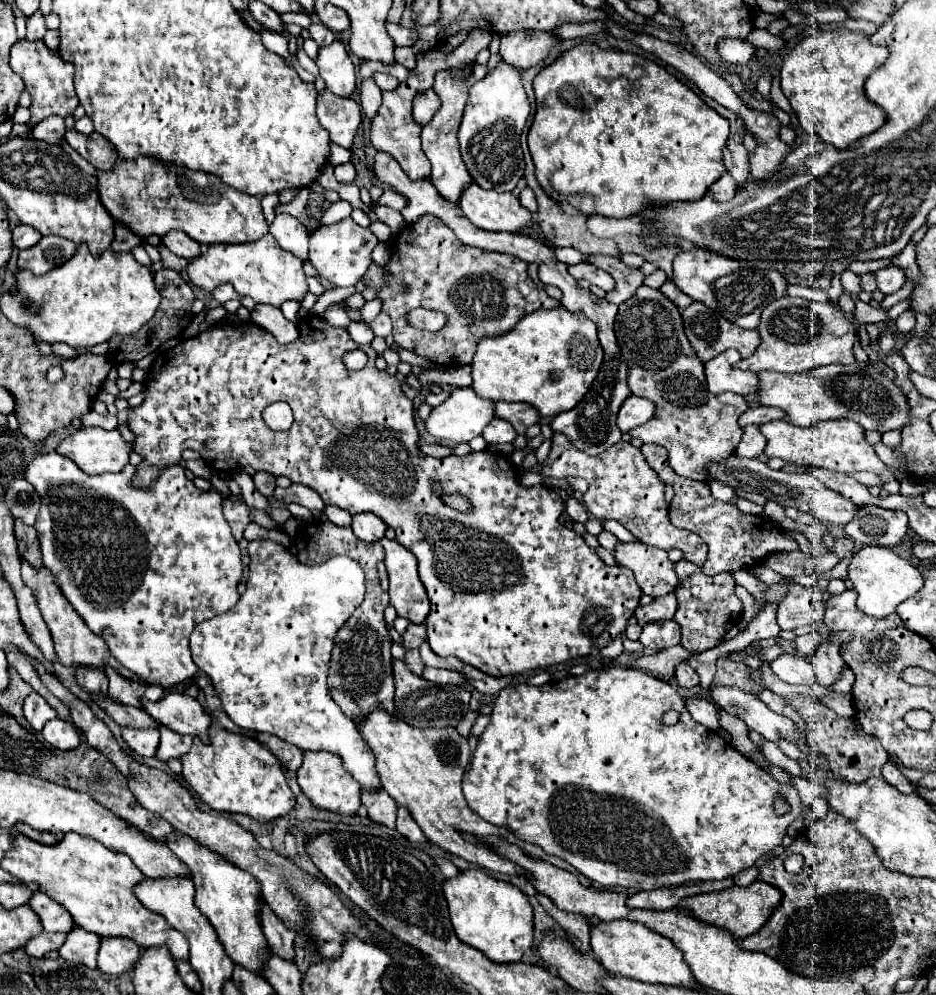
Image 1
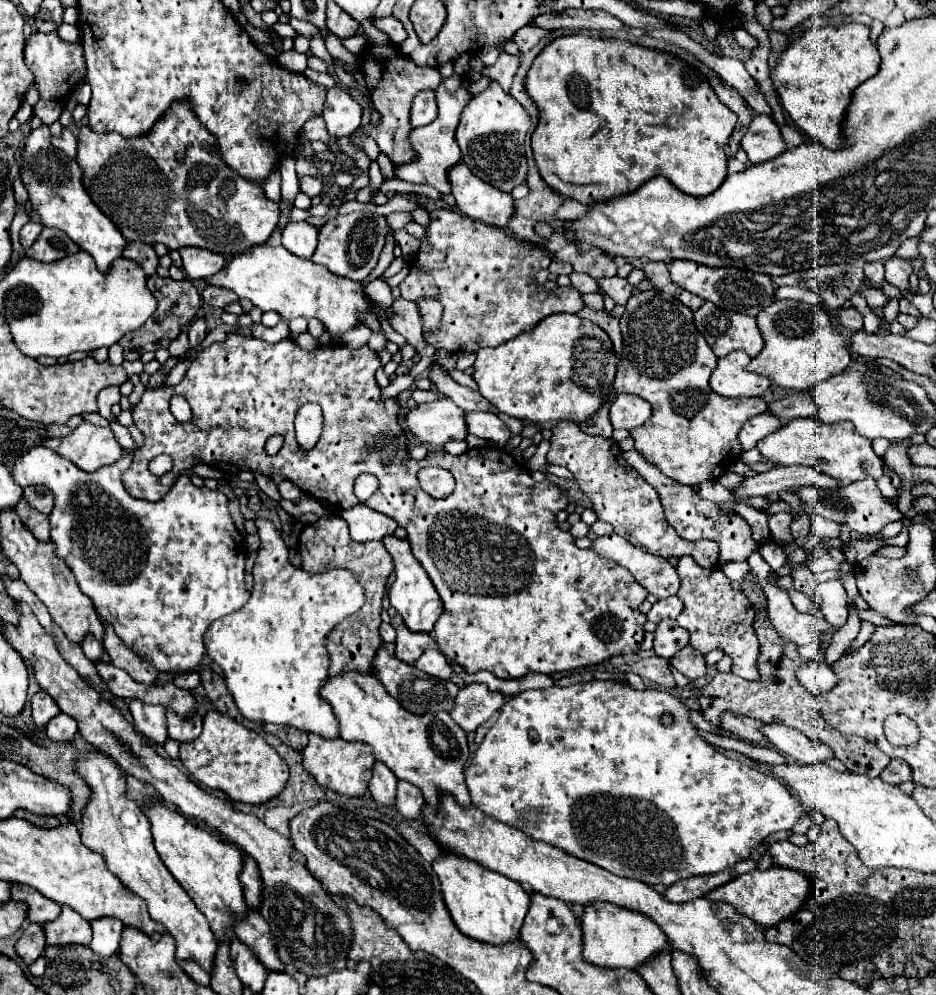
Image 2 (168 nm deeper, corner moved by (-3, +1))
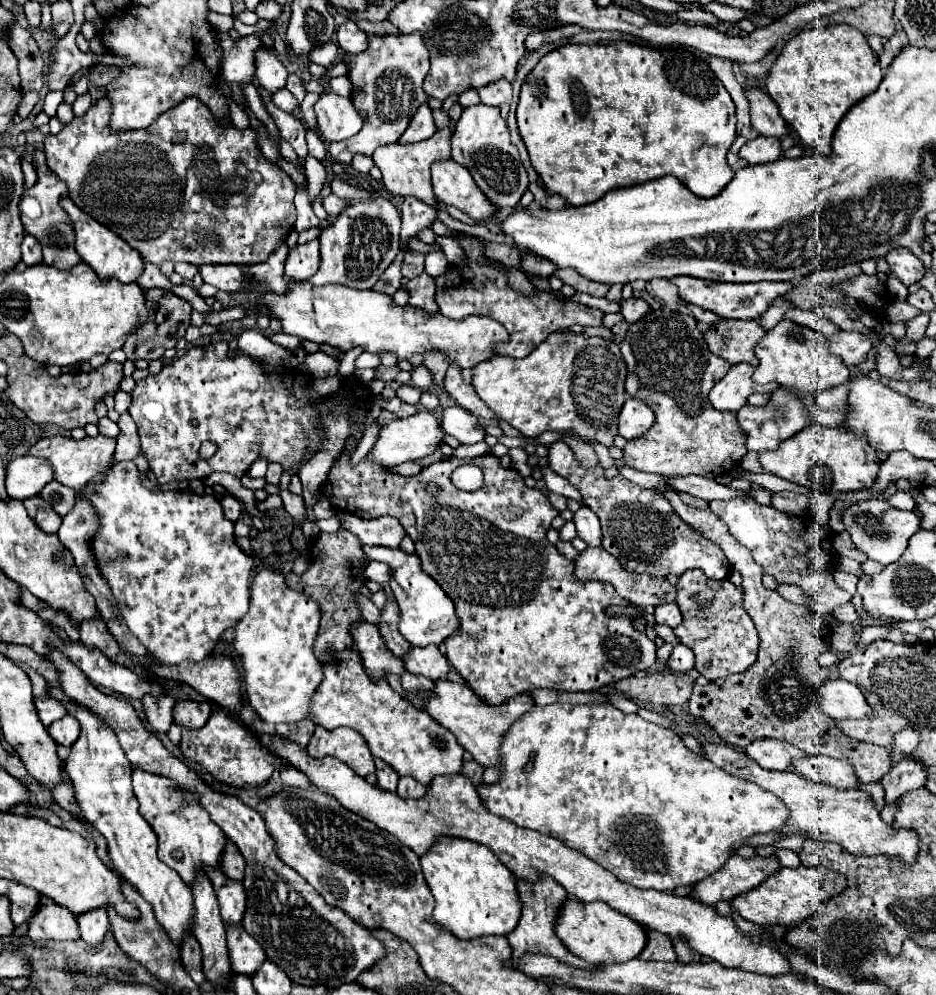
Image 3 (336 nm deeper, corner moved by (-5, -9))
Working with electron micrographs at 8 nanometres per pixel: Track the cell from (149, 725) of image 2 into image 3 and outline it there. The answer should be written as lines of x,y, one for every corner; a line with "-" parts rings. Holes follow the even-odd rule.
147,695
143,699
145,717
155,733
167,733
173,725
173,705
175,699
171,695
161,695
161,699
153,699

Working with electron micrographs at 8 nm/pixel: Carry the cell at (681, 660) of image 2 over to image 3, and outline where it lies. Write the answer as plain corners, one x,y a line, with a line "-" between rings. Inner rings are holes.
685,645
673,647
673,653
669,657
667,667
673,673
689,673
695,667
695,655
693,655
693,651
689,651
689,647
685,647

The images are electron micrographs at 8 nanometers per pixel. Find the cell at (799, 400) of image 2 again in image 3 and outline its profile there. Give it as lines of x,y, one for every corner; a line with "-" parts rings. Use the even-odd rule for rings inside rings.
847,385
819,393
815,397
815,403
809,405
811,421
823,427
839,427
841,419
845,417
845,399
847,399

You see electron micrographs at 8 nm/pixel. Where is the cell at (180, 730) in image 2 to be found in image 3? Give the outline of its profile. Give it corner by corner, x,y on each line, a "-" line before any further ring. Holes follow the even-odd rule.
177,701
173,707
173,721
181,729
201,729
211,715
209,703
197,701

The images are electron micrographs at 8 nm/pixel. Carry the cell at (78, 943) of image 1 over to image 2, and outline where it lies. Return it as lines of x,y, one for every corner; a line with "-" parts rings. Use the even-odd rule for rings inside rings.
67,905
61,907
61,913
55,921
49,921
45,927
47,945
89,945
91,943
91,925

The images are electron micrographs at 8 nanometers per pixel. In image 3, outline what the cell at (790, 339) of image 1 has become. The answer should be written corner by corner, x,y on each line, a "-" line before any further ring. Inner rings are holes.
787,319
779,321
771,331
767,331
767,335
761,339
761,343
757,343
755,353
759,357
759,365
753,373
753,379
757,383
775,381
781,387
785,387
787,391
793,391
797,395
819,393
825,389
839,387
839,385
847,383
849,375
851,375
847,365
829,351
827,339
823,335
819,335
817,331
803,327
799,323
787,321

